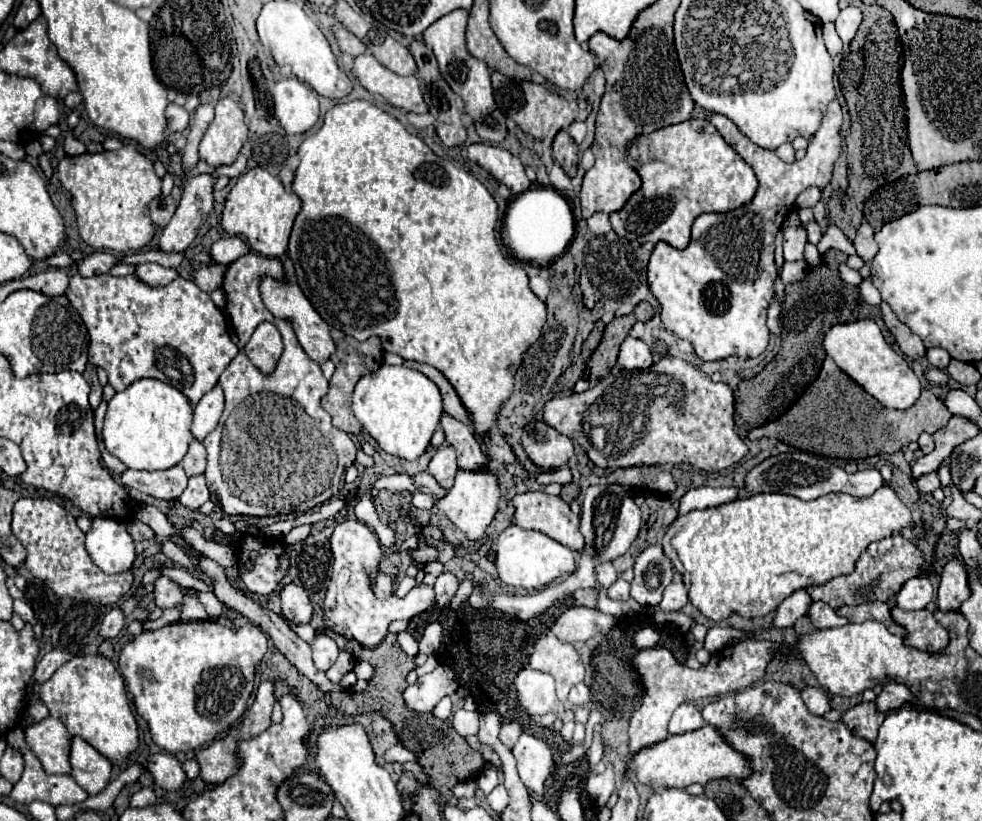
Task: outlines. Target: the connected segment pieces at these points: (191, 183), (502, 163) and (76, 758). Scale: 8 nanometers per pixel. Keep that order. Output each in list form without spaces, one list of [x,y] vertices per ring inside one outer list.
[[[238,155],[238,159],[230,165],[220,165],[216,167],[212,173],[196,173],[192,175],[186,183],[184,183],[184,193],[180,199],[180,205],[174,213],[174,217],[170,219],[170,223],[162,229],[162,239],[160,239],[160,249],[166,253],[182,253],[198,235],[200,225],[208,219],[212,207],[214,207],[214,195],[212,195],[212,185],[216,183],[216,179],[220,175],[236,175],[240,177],[246,171],[246,157]]]
[[[474,143],[464,147],[464,153],[466,153],[466,159],[478,163],[496,181],[504,183],[512,191],[512,195],[518,195],[530,187],[530,179],[524,173],[524,165],[510,151],[500,149],[496,145]]]
[[[80,737],[70,739],[70,765],[70,775],[90,795],[100,793],[108,785],[112,763]]]

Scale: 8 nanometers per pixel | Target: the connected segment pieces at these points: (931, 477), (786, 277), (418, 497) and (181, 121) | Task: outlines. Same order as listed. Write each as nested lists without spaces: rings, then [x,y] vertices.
[[[932,471],[932,473],[920,475],[920,477],[916,479],[916,485],[918,485],[918,489],[920,489],[922,493],[932,493],[934,489],[938,489],[938,487],[940,487],[938,473],[936,473],[936,471]]]
[[[802,259],[802,261],[798,261],[798,263],[784,263],[784,269],[782,269],[782,275],[780,275],[780,279],[784,281],[784,285],[788,285],[788,283],[796,283],[796,281],[800,281],[804,275],[806,275],[806,271],[808,271],[808,263]]]
[[[420,491],[414,493],[414,497],[412,497],[412,505],[416,509],[430,509],[434,503],[436,503],[434,495],[426,495],[426,493],[420,493]]]
[[[170,103],[166,107],[166,121],[168,121],[168,129],[172,133],[178,133],[178,129],[188,129],[188,121],[190,121],[190,115],[184,107],[178,107],[174,103]]]

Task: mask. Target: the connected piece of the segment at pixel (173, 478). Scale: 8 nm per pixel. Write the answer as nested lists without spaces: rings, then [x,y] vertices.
[[[174,465],[164,471],[134,471],[126,469],[120,475],[120,483],[128,489],[142,491],[146,495],[152,495],[156,499],[172,501],[178,499],[180,493],[188,485],[188,477],[180,465]]]

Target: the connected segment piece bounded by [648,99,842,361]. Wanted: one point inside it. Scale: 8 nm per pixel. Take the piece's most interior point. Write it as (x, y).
(715, 293)

